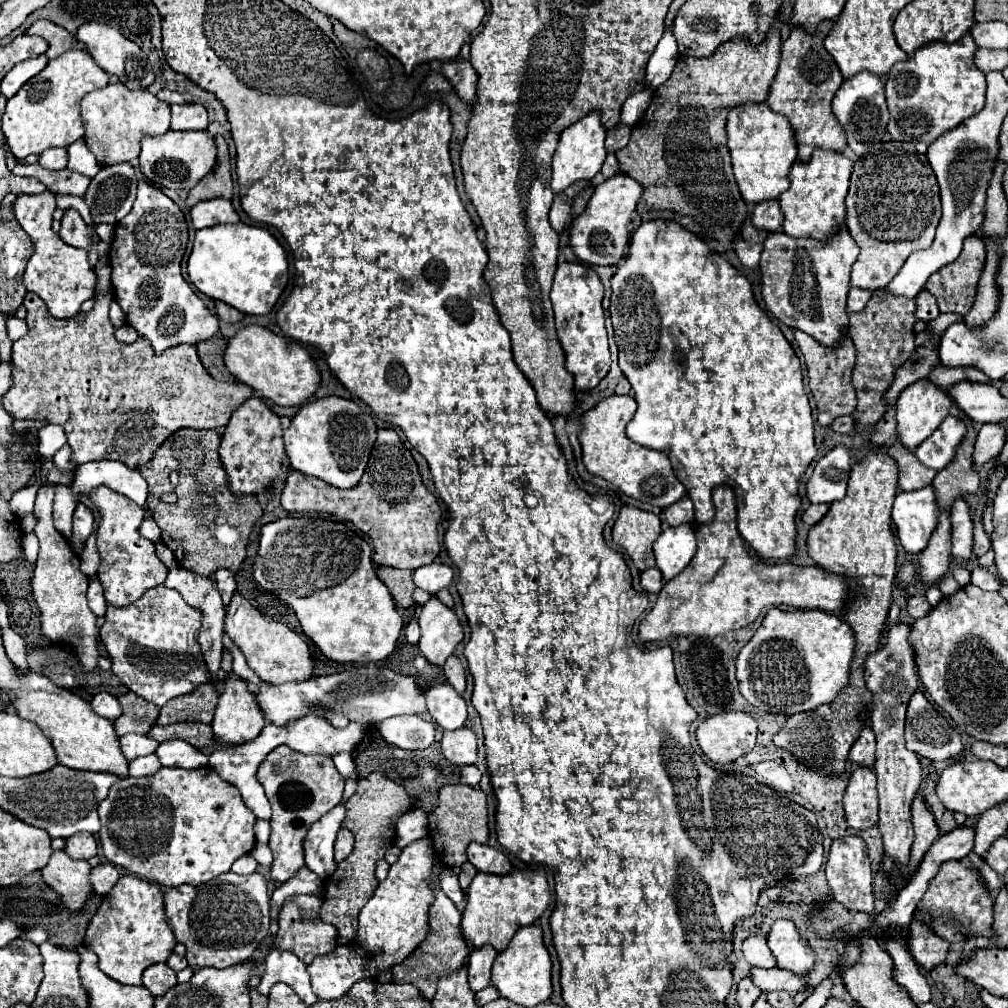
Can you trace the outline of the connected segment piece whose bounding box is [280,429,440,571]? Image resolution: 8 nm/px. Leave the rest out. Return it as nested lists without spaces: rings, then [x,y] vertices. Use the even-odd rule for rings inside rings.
[[[378,429],[378,439],[370,453],[368,467],[356,487],[338,489],[330,487],[318,477],[290,471],[280,502],[290,515],[330,513],[338,519],[354,523],[372,539],[376,565],[390,565],[414,571],[422,565],[430,565],[440,553],[436,535],[440,507],[422,485],[416,461],[394,429]]]

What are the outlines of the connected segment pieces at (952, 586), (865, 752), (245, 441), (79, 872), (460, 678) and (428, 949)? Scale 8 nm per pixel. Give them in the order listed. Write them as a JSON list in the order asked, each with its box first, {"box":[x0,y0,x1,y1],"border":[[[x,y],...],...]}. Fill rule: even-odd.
[{"box":[938,577,960,597],"border":[[[944,577],[938,583],[938,587],[944,593],[944,597],[950,597],[950,595],[954,595],[960,589],[960,585],[954,581],[954,577]]]},{"box":[850,725,876,765],"border":[[[864,725],[860,729],[860,735],[858,739],[854,741],[852,749],[850,749],[850,761],[858,763],[858,765],[874,765],[874,747],[876,747],[876,741],[874,741],[874,733],[868,725]]]},{"box":[218,397,286,495],"border":[[[250,397],[238,409],[232,411],[228,425],[224,427],[222,441],[218,447],[222,467],[228,475],[228,487],[232,495],[262,495],[276,481],[282,471],[282,461],[286,457],[282,443],[282,427],[276,413],[272,413],[262,399]]]},{"box":[42,849,92,911],"border":[[[64,849],[54,851],[48,865],[42,869],[46,883],[66,899],[66,907],[70,907],[70,911],[80,909],[92,893],[88,875],[88,861],[76,861]]]},{"box":[444,655,466,693],"border":[[[450,655],[446,659],[446,665],[444,665],[444,675],[448,679],[448,683],[458,691],[458,693],[464,693],[466,689],[466,673],[464,673],[464,667],[460,663],[460,659],[456,655]]]},{"box":[392,867,470,1001],"border":[[[434,867],[432,875],[430,875],[430,887],[434,891],[434,903],[430,905],[430,913],[428,913],[428,925],[430,925],[430,933],[428,937],[398,965],[392,967],[392,979],[394,983],[412,983],[414,987],[418,987],[418,991],[430,1001],[436,993],[438,981],[444,975],[450,975],[454,971],[458,971],[462,965],[466,965],[470,949],[466,945],[466,941],[460,935],[460,911],[456,911],[456,905],[444,895],[442,887],[440,887],[440,869]]]}]

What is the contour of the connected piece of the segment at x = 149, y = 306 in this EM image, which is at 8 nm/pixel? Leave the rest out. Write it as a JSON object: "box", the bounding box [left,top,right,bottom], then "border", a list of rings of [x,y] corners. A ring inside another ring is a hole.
{"box":[110,180,218,353],"border":[[[140,180],[134,207],[126,219],[118,221],[110,245],[112,287],[116,301],[124,309],[126,323],[134,327],[142,339],[150,341],[156,353],[164,353],[180,343],[196,345],[218,333],[218,317],[208,311],[180,273],[186,243],[188,227],[184,213],[170,197],[148,181]]]}

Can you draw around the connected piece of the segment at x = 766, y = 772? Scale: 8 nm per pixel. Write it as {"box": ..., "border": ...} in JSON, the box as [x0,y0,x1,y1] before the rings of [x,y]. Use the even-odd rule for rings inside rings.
{"box":[752,761,794,793],"border":[[[770,761],[770,763],[754,763],[752,767],[762,777],[762,781],[768,787],[772,787],[774,791],[778,791],[778,793],[794,791],[794,781],[792,781],[792,777],[784,765]]]}

